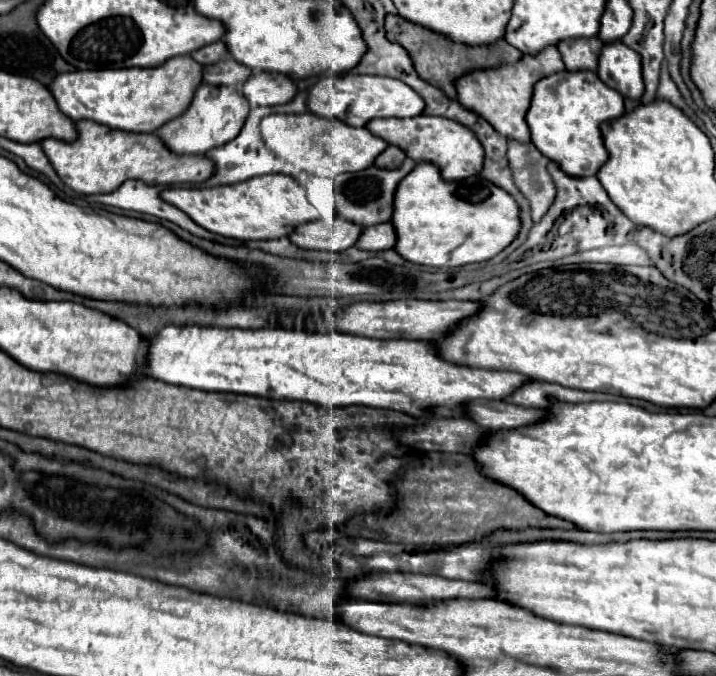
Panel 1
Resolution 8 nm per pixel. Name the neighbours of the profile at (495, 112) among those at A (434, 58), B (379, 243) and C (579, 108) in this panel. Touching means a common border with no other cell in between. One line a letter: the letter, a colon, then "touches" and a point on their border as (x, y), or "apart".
A: touches (482, 69)
B: apart
C: touches (531, 99)

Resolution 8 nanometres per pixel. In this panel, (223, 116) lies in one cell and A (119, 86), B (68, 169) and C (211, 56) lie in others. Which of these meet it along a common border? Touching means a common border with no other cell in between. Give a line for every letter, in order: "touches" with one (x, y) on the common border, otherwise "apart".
A: touches (183, 111)
B: touches (171, 150)
C: apart

